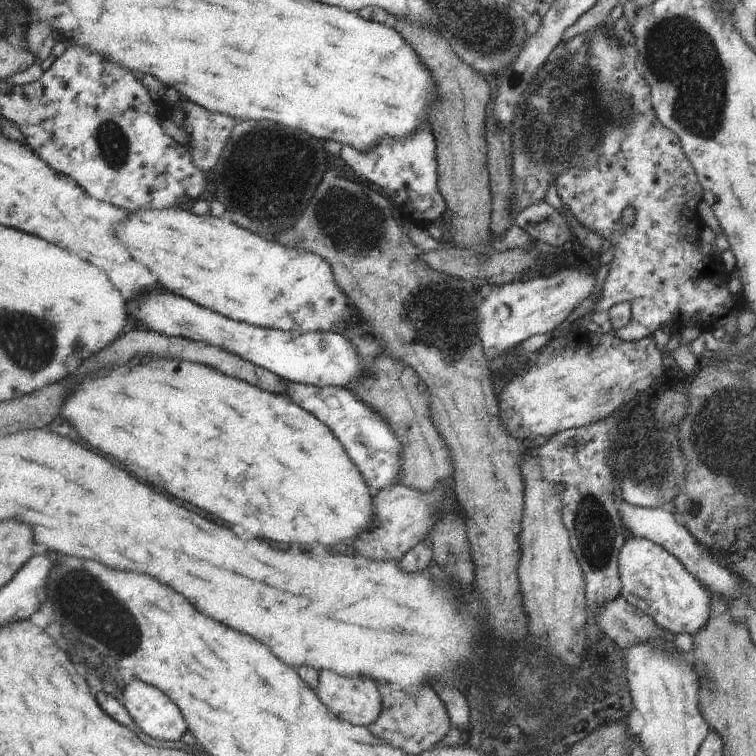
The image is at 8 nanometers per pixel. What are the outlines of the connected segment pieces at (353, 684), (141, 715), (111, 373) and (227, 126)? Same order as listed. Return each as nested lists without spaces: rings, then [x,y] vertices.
[[[323,672],[317,694],[331,712],[355,726],[369,728],[383,716],[383,698],[369,680],[347,680],[335,672]]]
[[[135,680],[125,686],[123,696],[127,710],[137,720],[139,728],[153,740],[179,742],[189,732],[181,708],[157,686]]]
[[[153,360],[151,364],[139,364],[139,366],[117,366],[111,370],[103,370],[95,374],[91,380],[85,380],[73,388],[69,394],[65,406],[63,406],[65,418],[77,428],[77,432],[95,448],[109,452],[117,460],[125,464],[131,472],[135,472],[139,478],[143,476],[151,484],[167,490],[169,494],[183,498],[185,502],[191,502],[199,508],[205,508],[209,514],[217,516],[219,520],[227,522],[229,526],[241,526],[249,536],[255,536],[257,540],[269,540],[277,544],[311,544],[313,546],[327,546],[333,548],[337,544],[345,544],[349,540],[359,538],[363,532],[371,532],[375,522],[379,520],[375,512],[375,490],[359,470],[359,466],[353,462],[353,458],[347,454],[343,442],[335,436],[335,432],[323,424],[313,412],[305,410],[297,402],[291,402],[291,396],[287,394],[273,394],[267,390],[261,390],[245,380],[231,378],[211,366],[191,364],[191,362],[179,362],[179,360]]]
[[[179,102],[179,104],[187,114],[183,130],[187,130],[187,134],[191,136],[189,152],[193,154],[195,164],[201,170],[209,172],[219,164],[227,144],[231,142],[231,136],[235,136],[239,120],[227,114],[211,112],[195,102]]]

